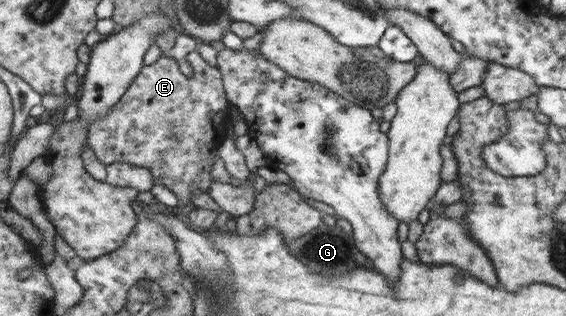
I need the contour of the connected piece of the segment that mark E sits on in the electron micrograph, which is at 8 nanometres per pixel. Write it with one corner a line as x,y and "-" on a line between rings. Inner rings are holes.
197,48
185,55
193,74
186,77
179,71
177,61
171,57
159,56
150,65
142,65
139,73
131,81
131,89
127,89
127,97
113,105
111,111
103,119
91,123
88,143
96,152
97,158
106,166
115,163
127,163
135,167
147,169
152,175
154,184
159,184
172,191
179,203
189,193
203,193
209,185
209,149
215,145
215,129
225,127
223,113
227,113
227,101
223,95
221,78
216,66
209,66
200,56

